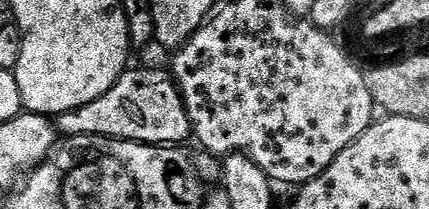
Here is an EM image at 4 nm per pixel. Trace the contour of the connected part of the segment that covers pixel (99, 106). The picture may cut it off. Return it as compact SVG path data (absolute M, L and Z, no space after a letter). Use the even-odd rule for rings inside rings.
M145 67L142 71L126 69L122 75L95 101L87 101L74 111L56 116L55 126L62 136L94 135L108 139L130 139L133 143L181 145L191 135L187 109L172 74Z

